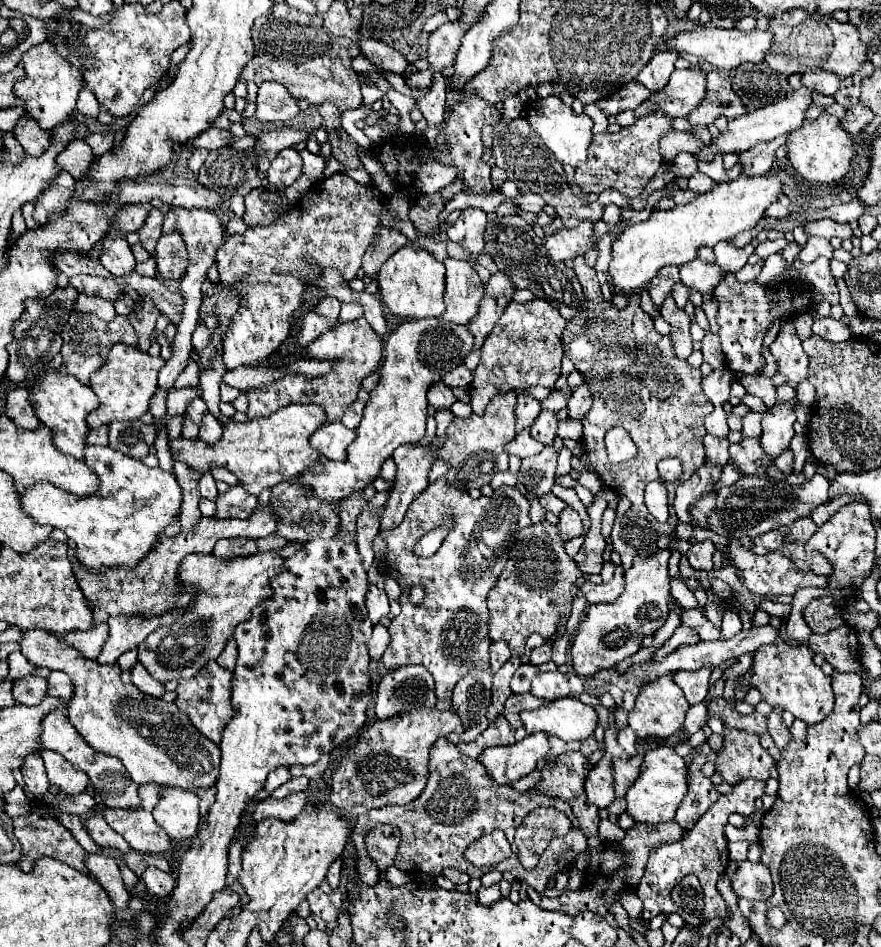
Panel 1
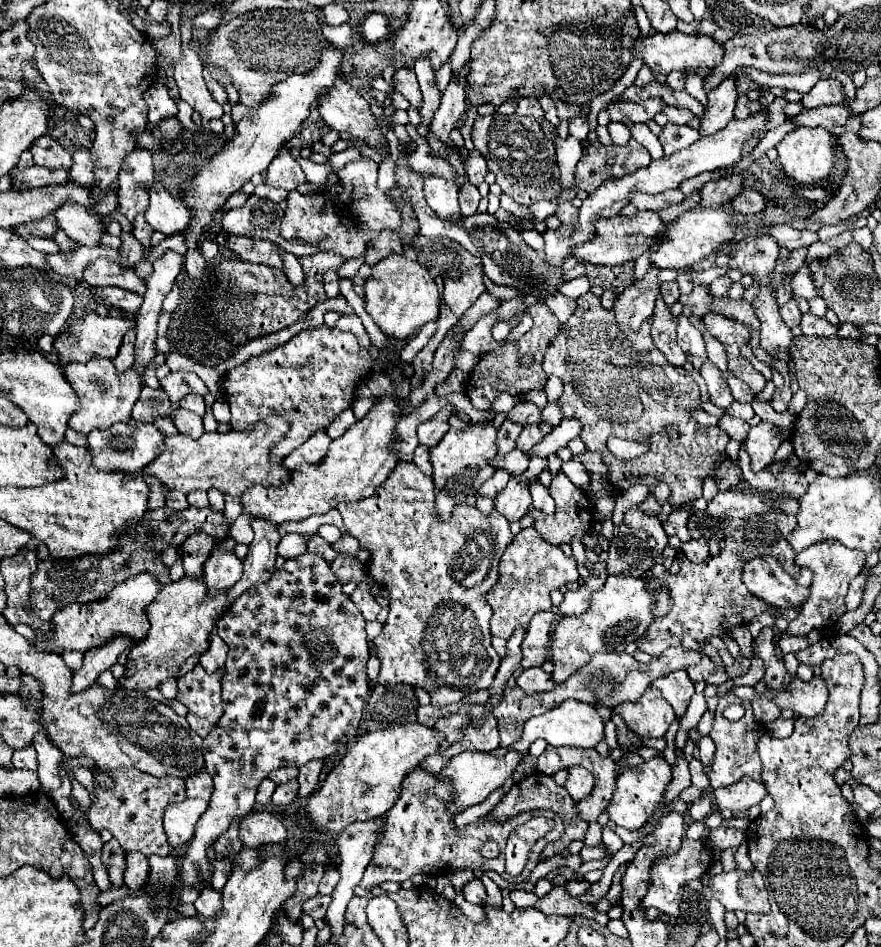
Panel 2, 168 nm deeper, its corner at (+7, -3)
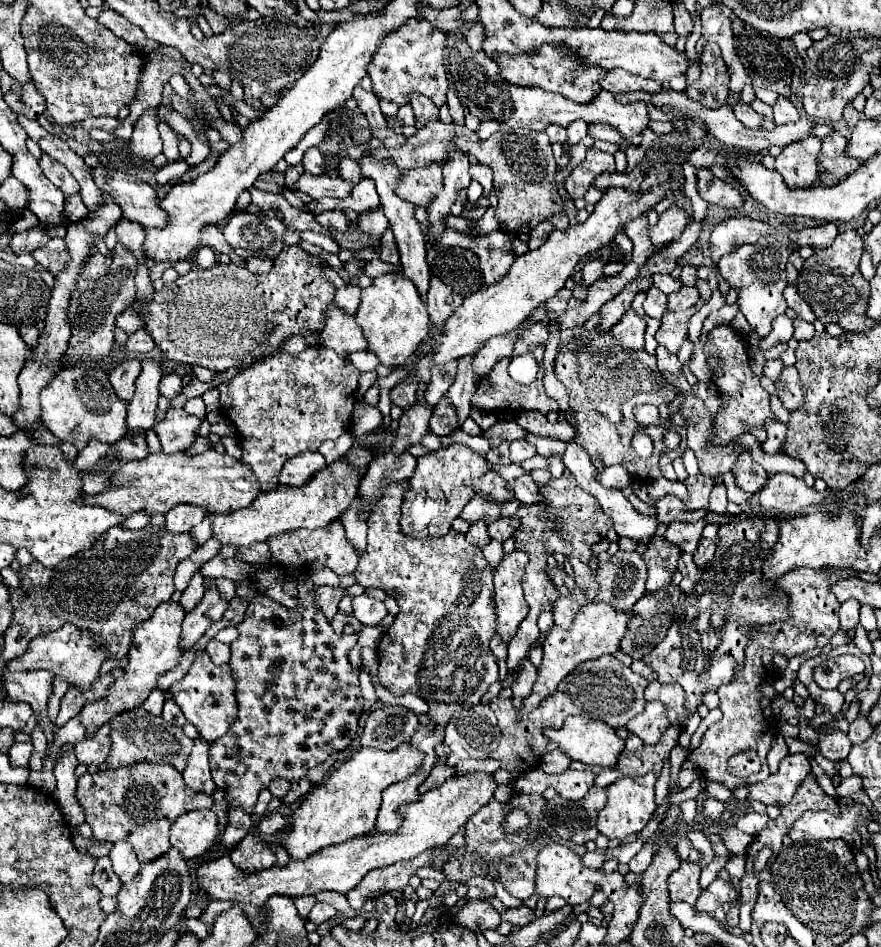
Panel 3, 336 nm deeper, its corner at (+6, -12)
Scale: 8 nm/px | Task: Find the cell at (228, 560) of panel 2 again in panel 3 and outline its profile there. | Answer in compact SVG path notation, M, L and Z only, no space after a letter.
M210 587L198 607L184 617L184 653L188 653L198 643L212 623L222 619L226 607L228 603L220 599L218 589Z

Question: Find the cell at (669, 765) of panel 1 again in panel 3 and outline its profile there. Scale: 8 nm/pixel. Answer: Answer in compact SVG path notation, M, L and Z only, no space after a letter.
M646 773L642 777L622 777L622 779L614 781L612 785L608 785L606 787L608 803L600 811L598 821L596 821L598 831L602 835L606 835L608 839L624 839L632 833L640 833L656 811L654 785L656 785L656 775L654 773Z

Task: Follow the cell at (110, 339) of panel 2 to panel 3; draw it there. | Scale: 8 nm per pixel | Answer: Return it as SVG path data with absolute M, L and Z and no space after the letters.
M140 329L132 337L128 337L126 349L128 351L136 351L136 353L148 353L148 351L154 349L154 339L148 335L146 329Z

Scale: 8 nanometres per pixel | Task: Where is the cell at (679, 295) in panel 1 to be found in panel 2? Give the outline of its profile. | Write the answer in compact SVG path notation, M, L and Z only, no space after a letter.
M665 282L665 284L661 284L661 296L663 296L663 300L665 300L667 306L673 306L679 300L677 282Z

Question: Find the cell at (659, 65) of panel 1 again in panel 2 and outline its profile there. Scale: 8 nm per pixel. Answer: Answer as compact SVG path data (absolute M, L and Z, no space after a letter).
M647 64L641 66L641 70L639 70L639 74L637 74L637 80L635 80L635 86L647 86L649 82L655 80L655 74L657 74L657 72L659 72L659 70L651 70Z

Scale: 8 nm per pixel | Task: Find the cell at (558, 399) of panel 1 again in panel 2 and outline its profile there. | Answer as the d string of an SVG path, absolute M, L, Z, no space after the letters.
M521 402L513 406L513 410L507 414L509 420L521 422L521 424L539 424L541 422L541 408L533 402Z

